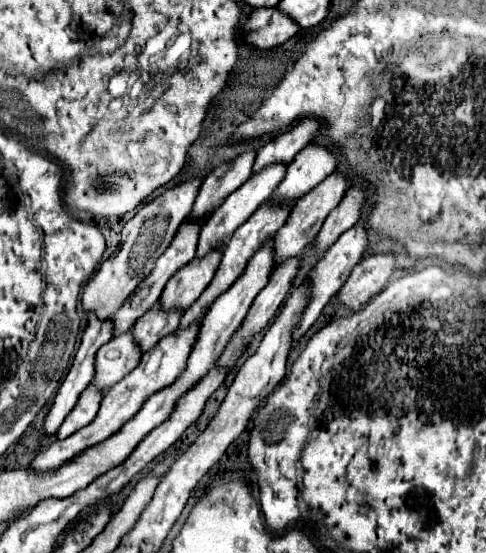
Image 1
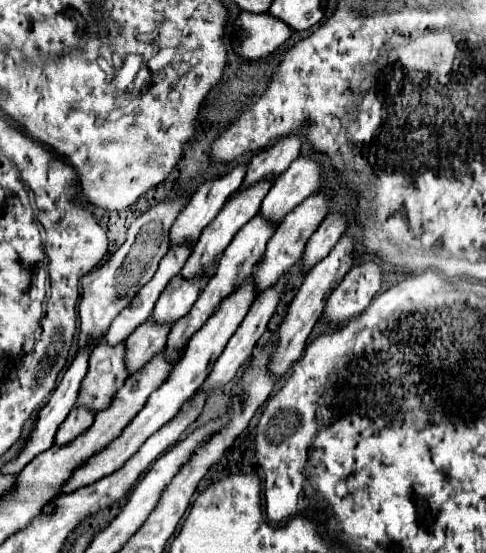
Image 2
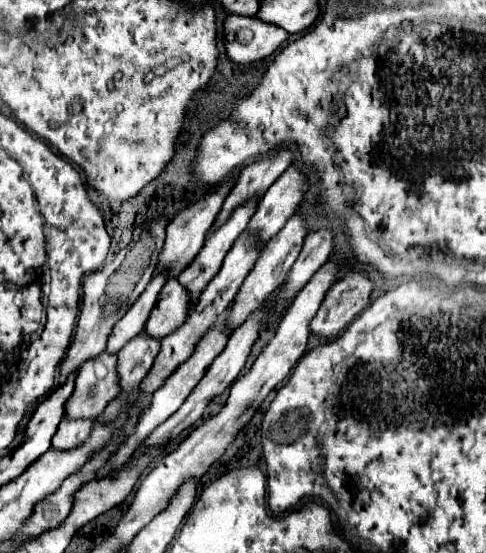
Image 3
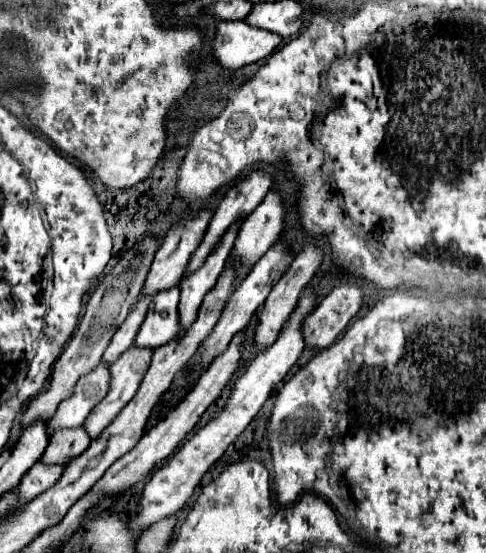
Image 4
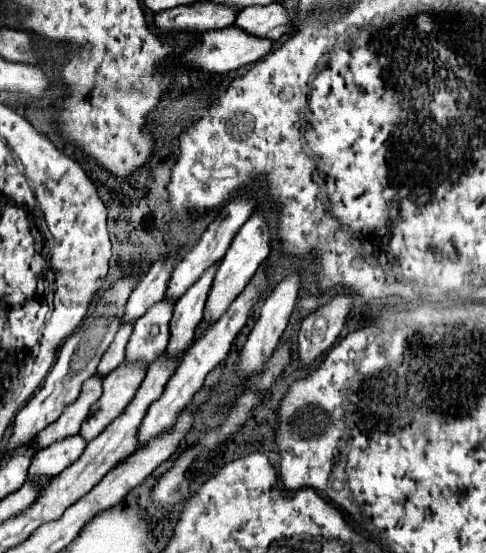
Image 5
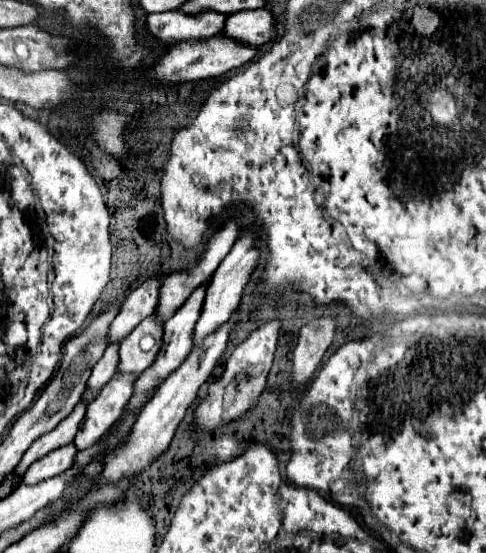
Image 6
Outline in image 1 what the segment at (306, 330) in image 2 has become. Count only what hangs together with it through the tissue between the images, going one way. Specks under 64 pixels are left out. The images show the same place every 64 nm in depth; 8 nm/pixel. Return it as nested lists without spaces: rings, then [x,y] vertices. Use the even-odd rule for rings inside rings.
[[[358,220],[350,230],[346,230],[324,254],[324,258],[314,266],[314,270],[310,272],[310,278],[312,278],[312,302],[308,304],[304,316],[302,316],[302,322],[300,322],[300,328],[296,328],[294,332],[294,344],[300,340],[300,336],[306,334],[306,330],[316,322],[316,318],[320,316],[322,308],[328,304],[328,300],[342,288],[342,284],[346,282],[346,278],[350,276],[352,268],[362,260],[362,254],[368,246],[368,238],[366,238],[366,220]]]

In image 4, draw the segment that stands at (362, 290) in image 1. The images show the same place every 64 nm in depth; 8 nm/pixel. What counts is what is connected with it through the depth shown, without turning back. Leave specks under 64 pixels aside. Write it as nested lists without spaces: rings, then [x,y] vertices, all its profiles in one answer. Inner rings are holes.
[[[344,282],[336,286],[326,298],[322,298],[316,310],[304,322],[306,346],[328,348],[338,334],[348,326],[364,302],[364,292],[356,282]]]

